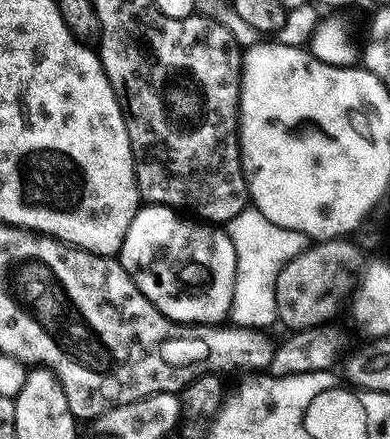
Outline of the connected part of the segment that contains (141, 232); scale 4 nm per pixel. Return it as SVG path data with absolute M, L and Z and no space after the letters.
M140 207L136 217L129 225L127 238L117 254L117 260L123 270L134 276L135 285L143 294L151 298L151 302L159 306L159 310L167 315L170 321L178 321L184 325L218 326L228 320L232 301L232 280L235 271L235 253L226 232L214 233L207 223L191 225L187 217L175 217L174 208Z

